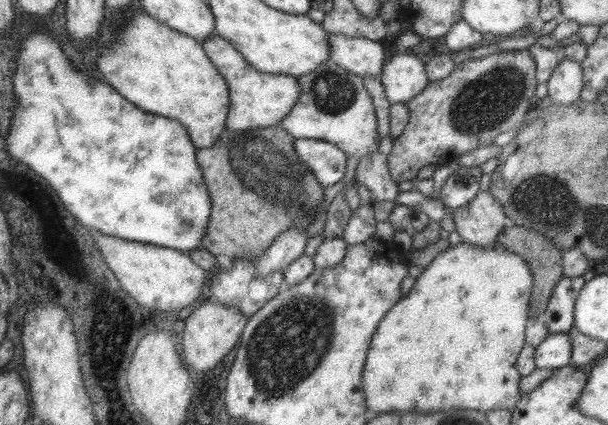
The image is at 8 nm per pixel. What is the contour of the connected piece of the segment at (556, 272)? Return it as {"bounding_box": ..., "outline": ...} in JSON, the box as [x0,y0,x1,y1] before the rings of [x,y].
{"bounding_box":[497,226,564,318],"outline":[[[512,226],[501,230],[501,233],[497,236],[497,243],[511,250],[513,253],[519,254],[530,266],[534,277],[534,286],[530,295],[528,314],[531,318],[540,318],[548,306],[553,288],[564,276],[564,272],[562,271],[562,253],[560,249],[553,241],[548,240],[547,237],[544,237],[538,232],[533,232],[531,229],[524,231]]]}

